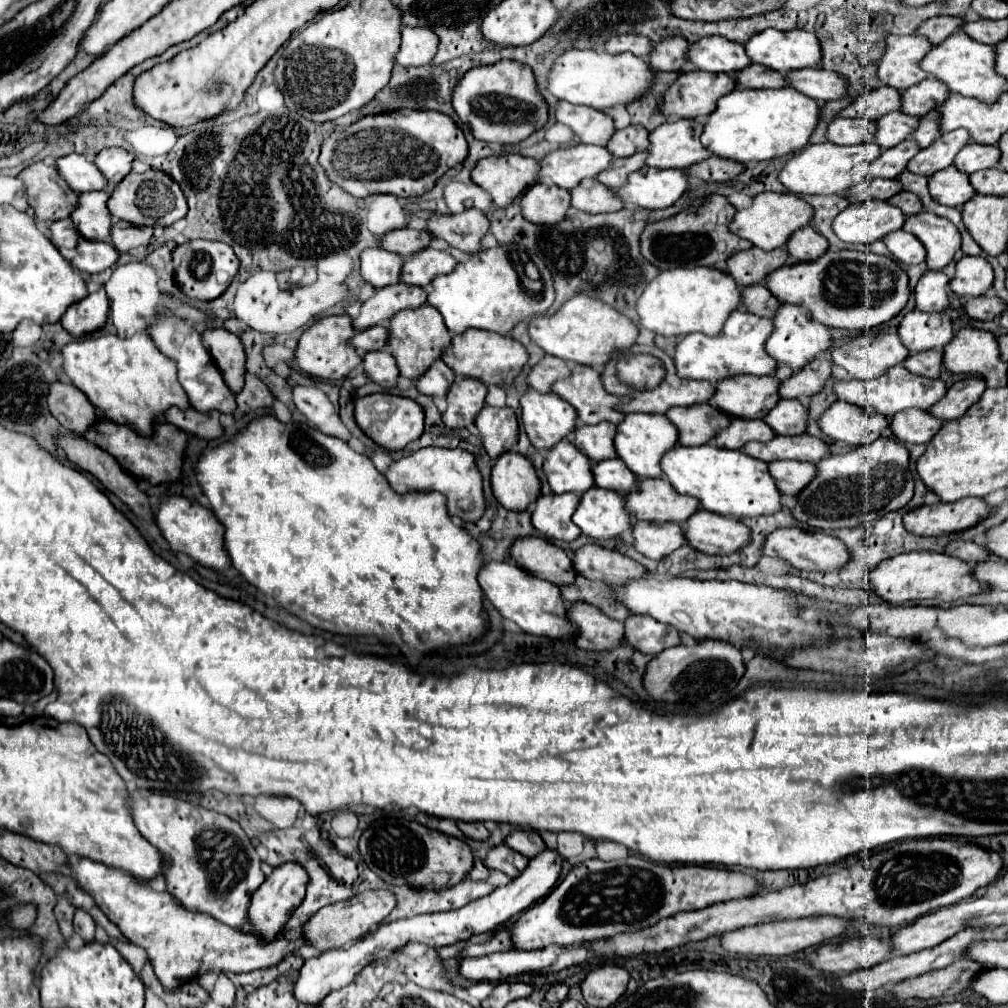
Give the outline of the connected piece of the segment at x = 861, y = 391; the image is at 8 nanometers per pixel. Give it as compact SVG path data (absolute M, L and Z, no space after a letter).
M891 366L881 378L875 380L843 380L843 382L835 382L833 386L833 392L837 394L839 400L863 406L867 410L875 410L877 414L885 414L887 418L907 408L927 410L929 406L933 406L933 402L939 402L943 398L945 390L947 388L939 378L923 378L905 370L903 366Z

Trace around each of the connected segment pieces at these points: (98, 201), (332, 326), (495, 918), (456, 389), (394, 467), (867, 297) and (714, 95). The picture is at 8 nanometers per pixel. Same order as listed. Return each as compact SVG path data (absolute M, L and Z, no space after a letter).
M83 192L79 194L79 204L71 212L73 226L85 240L107 240L111 230L111 214L105 206L109 194L101 192Z
M347 314L343 316L325 316L315 320L299 338L299 344L295 348L295 364L317 378L329 378L329 380L339 380L345 378L353 368L361 364L361 356L351 350L347 340L355 334L351 326L351 318Z
M547 848L541 854L537 854L535 858L531 858L527 868L523 870L523 874L513 878L507 886L495 888L489 896L473 900L459 910L439 912L439 914L421 914L421 916L397 920L397 922L391 922L391 924L381 924L377 930L373 930L371 934L367 934L363 940L355 942L347 950L327 950L327 952L315 956L315 958L305 960L305 964L299 970L299 978L293 986L295 1000L301 1002L301 1004L307 1004L307 1006L321 1004L321 1000L329 992L333 992L341 986L347 986L363 966L367 966L369 962L373 962L377 958L391 956L393 952L397 952L399 948L403 948L409 942L423 942L423 944L435 948L435 946L455 944L459 940L469 940L473 934L483 934L483 932L495 930L497 926L505 924L513 916L527 910L531 904L535 904L537 900L547 896L547 892L559 880L561 862L563 862L561 854L557 850Z
M457 376L447 392L447 410L443 412L443 422L449 428L469 428L483 408L485 386L481 380Z
M421 448L413 452L411 456L405 456L401 460L395 460L385 470L385 478L389 486L397 494L405 492L431 492L437 490L447 498L447 510L451 516L459 516L463 522L475 522L481 518L481 512L485 510L485 498L483 498L483 482L481 474L477 474L475 468L475 456L461 448Z
M827 250L813 262L797 262L781 266L765 276L769 292L785 304L797 304L809 310L815 322L831 328L867 330L875 328L899 314L909 300L907 274L899 262L859 250Z
M683 72L665 90L659 112L667 120L675 118L707 118L717 98L735 90L731 74Z

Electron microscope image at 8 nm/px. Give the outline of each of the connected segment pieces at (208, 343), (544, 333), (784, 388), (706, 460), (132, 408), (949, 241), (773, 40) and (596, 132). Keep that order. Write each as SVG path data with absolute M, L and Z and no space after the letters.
M209 328L201 332L201 342L213 356L231 392L241 390L245 374L245 352L241 340L225 328Z
M577 294L571 300L563 302L553 316L537 316L529 320L527 330L531 340L547 354L561 360L587 364L597 370L603 370L605 362L611 358L611 352L631 348L639 334L637 326L627 316L617 312L613 306L607 306L605 302L585 294Z
M821 354L819 358L803 366L799 372L793 372L785 382L781 382L779 396L801 400L817 394L823 388L825 380L831 376L831 368L833 368L833 362L829 360L829 356Z
M711 444L703 446L673 446L661 458L661 470L669 484L683 496L693 496L699 500L701 508L731 516L747 518L759 514L771 514L781 508L781 494L769 476L767 462L747 456L741 450L725 450Z
M145 330L131 338L119 338L117 334L81 338L65 344L61 354L65 358L63 370L71 384L77 386L109 420L125 424L141 436L153 432L153 420L157 416L161 418L167 408L189 408L187 394L175 376L175 362L157 350Z
M923 210L919 214L907 216L901 230L919 238L919 242L925 246L929 270L941 270L947 266L961 246L959 230L949 220L933 212Z
M769 28L751 36L747 42L743 42L743 46L753 64L769 66L781 74L797 68L817 66L821 60L817 36L805 30L781 32Z
M559 102L555 108L555 120L569 126L577 138L577 142L583 144L595 144L595 146L607 146L611 134L615 132L613 120L587 106L575 106L569 102Z

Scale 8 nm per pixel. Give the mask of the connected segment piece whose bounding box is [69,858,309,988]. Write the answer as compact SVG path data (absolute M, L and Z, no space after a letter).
M71 858L69 870L77 886L93 896L97 906L113 924L119 926L123 936L129 942L143 946L155 968L155 974L167 988L177 988L181 980L197 978L207 970L253 972L269 968L279 964L287 954L309 946L309 940L303 934L297 934L295 938L277 934L273 940L267 942L253 932L233 930L231 926L217 922L209 914L185 910L179 902L173 900L171 894L155 892L149 886L133 880L123 870L93 862L89 858Z

